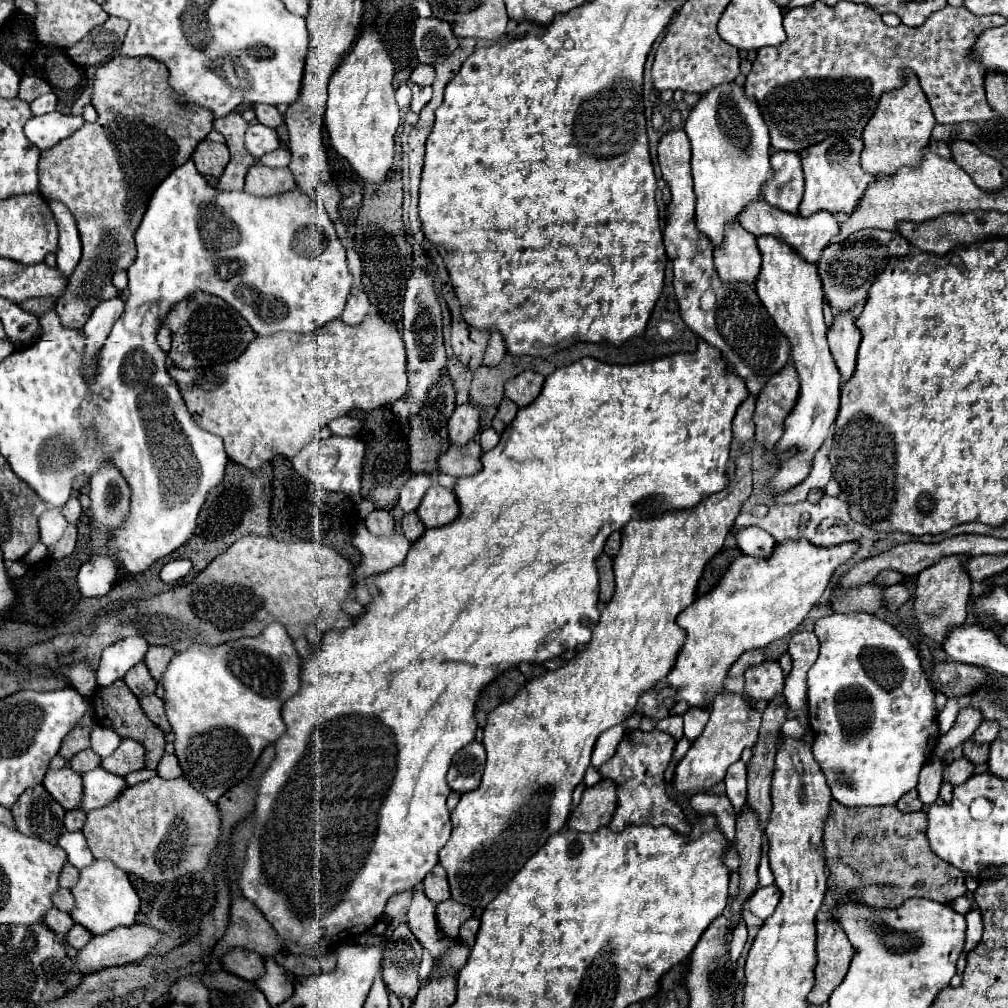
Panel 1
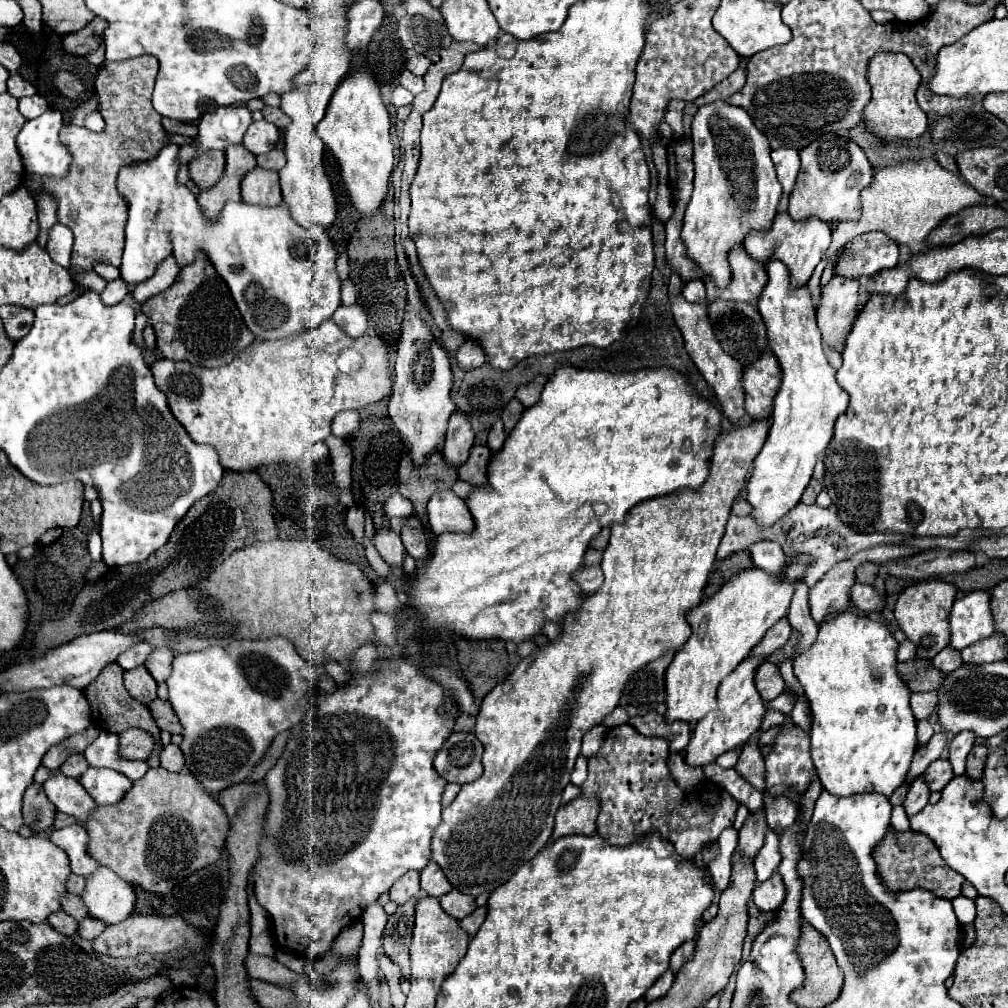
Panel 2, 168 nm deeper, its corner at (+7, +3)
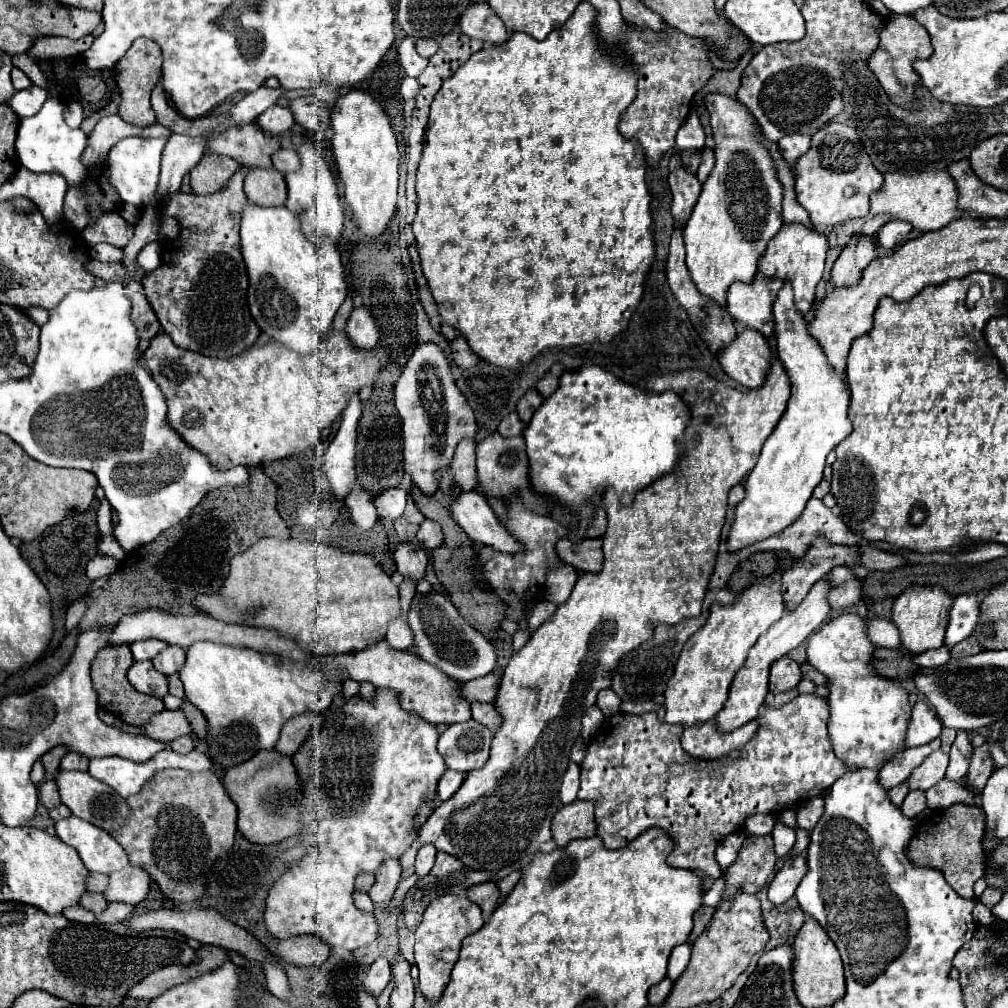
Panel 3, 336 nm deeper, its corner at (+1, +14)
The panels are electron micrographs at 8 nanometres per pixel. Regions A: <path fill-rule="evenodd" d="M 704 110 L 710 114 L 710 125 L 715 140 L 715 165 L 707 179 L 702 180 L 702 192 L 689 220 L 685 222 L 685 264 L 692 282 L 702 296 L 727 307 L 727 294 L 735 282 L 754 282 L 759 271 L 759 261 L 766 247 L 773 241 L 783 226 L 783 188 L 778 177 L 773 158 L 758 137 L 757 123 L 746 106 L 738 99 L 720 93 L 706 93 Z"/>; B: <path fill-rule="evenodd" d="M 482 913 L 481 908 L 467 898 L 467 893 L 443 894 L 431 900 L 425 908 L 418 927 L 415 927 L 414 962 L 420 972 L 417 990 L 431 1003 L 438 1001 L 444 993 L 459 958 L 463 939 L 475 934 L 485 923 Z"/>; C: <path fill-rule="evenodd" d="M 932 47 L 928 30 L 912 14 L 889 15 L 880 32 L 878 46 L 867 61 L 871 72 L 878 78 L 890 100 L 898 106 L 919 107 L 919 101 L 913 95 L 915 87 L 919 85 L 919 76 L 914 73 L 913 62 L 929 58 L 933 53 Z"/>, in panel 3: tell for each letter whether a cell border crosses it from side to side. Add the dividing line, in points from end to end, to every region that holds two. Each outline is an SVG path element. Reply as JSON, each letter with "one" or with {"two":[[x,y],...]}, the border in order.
{"A":"one","B":"one","C":"one"}

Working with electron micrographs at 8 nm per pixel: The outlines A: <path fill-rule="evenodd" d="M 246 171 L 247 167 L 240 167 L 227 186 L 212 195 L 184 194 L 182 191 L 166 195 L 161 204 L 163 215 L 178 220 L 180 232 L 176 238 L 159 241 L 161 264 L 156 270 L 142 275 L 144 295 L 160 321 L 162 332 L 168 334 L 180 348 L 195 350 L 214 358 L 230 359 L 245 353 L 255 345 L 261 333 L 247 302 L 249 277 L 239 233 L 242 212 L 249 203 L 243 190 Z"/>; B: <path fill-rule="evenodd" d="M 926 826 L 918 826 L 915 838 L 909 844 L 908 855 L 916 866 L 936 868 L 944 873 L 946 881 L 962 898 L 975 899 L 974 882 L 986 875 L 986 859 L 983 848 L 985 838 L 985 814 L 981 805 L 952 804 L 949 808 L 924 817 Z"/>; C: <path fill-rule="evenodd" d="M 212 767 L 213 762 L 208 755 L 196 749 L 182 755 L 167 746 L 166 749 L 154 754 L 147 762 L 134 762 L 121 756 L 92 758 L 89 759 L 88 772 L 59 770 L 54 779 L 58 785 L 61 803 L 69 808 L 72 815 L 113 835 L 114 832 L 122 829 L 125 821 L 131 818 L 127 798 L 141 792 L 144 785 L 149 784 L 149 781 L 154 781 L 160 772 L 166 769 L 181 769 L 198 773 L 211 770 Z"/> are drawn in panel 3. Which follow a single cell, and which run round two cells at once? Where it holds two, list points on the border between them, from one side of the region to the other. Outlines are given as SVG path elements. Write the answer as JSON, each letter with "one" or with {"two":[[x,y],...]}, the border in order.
{"A":"one","B":"one","C":{"two":[[88,771],[93,777],[107,783],[126,799]]}}

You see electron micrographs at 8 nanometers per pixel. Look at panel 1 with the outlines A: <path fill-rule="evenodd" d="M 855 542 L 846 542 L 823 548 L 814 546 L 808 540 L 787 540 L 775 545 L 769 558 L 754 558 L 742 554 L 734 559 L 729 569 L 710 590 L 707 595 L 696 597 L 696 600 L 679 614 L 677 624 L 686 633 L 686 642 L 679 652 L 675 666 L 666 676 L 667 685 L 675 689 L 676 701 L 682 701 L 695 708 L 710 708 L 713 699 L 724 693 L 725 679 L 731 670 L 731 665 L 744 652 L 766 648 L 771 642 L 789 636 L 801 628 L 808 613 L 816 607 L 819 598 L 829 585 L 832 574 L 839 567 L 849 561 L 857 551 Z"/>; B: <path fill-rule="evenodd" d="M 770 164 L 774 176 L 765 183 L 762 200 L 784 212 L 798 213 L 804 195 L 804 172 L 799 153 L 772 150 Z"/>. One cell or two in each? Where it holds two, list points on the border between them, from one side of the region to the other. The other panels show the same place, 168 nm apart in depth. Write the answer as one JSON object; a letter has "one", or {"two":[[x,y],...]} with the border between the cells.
{"A":"one","B":"one"}

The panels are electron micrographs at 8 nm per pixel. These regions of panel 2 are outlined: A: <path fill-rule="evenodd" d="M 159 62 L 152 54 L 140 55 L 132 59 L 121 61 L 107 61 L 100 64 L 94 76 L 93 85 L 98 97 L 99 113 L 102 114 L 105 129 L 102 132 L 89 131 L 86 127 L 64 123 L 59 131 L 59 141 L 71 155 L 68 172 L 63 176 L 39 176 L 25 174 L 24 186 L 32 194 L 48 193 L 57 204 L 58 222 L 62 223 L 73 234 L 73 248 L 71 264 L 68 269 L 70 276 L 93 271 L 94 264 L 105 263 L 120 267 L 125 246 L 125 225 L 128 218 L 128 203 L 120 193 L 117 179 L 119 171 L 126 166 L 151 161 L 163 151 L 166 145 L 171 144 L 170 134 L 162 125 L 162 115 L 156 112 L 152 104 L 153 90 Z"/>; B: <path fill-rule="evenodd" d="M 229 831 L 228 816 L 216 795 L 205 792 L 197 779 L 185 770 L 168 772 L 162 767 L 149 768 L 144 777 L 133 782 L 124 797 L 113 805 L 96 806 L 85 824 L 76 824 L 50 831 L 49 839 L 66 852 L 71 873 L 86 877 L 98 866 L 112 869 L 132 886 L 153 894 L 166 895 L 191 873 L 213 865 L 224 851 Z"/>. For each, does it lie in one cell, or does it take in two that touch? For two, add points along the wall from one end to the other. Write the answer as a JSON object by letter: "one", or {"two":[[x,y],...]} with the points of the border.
{"A":"one","B":{"two":[[83,824],[82,826],[87,832],[88,837],[86,851],[99,865]]}}

